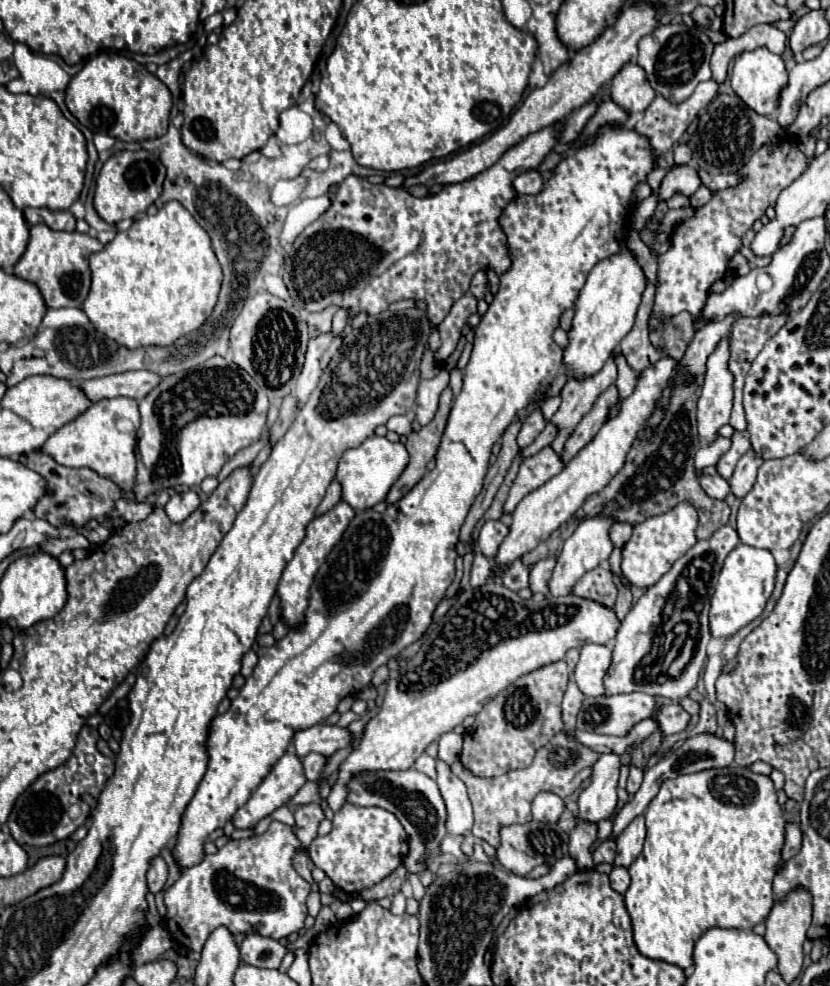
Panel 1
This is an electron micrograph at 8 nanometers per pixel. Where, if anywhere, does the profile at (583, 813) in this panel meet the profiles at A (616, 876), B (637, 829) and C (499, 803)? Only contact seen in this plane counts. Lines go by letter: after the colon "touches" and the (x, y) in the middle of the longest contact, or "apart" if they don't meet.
A: apart
B: apart
C: touches (594, 763)

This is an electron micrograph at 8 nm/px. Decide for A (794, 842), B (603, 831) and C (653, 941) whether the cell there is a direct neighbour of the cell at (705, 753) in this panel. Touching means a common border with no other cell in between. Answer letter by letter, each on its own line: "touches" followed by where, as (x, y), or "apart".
A: apart
B: touches (611, 827)
C: touches (681, 775)

